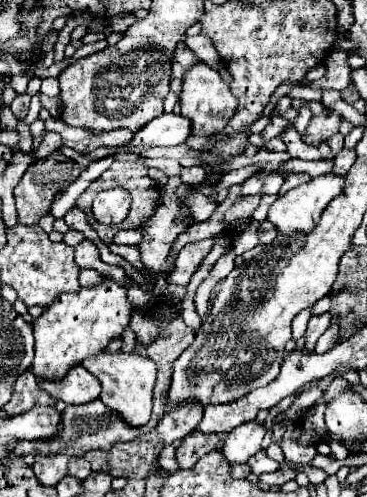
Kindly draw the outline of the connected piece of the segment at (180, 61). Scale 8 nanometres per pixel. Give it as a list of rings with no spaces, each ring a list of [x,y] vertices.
[[[183,41],[177,43],[177,49],[173,53],[173,73],[171,73],[171,91],[175,95],[181,93],[181,87],[183,87],[183,75],[187,73],[187,69],[191,69],[195,63],[205,63],[201,61]]]

